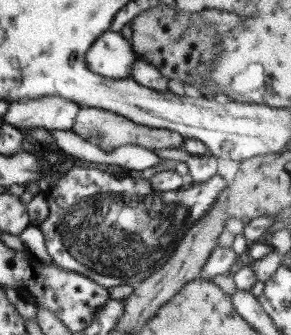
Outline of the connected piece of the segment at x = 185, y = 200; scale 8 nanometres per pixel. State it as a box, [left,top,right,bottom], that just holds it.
[37,162,226,289]

